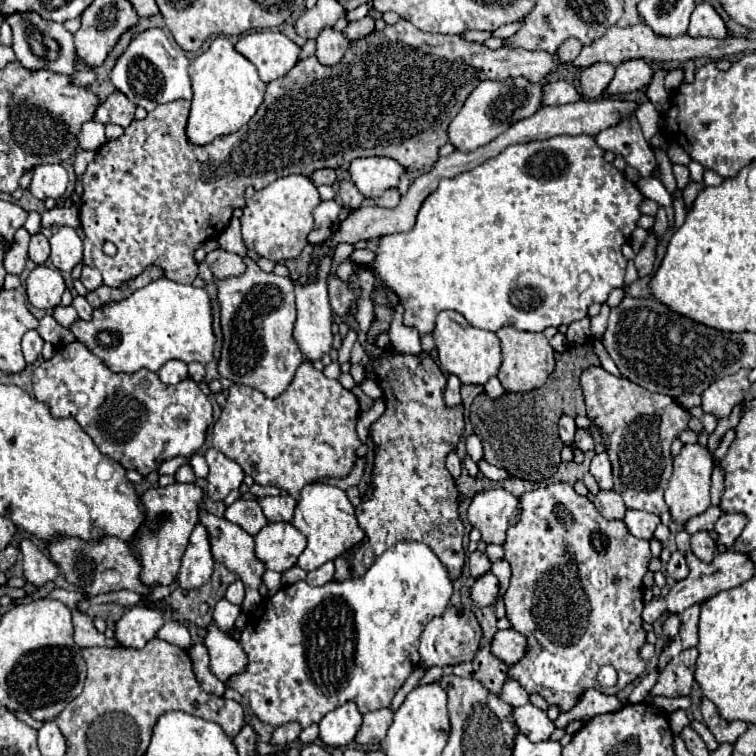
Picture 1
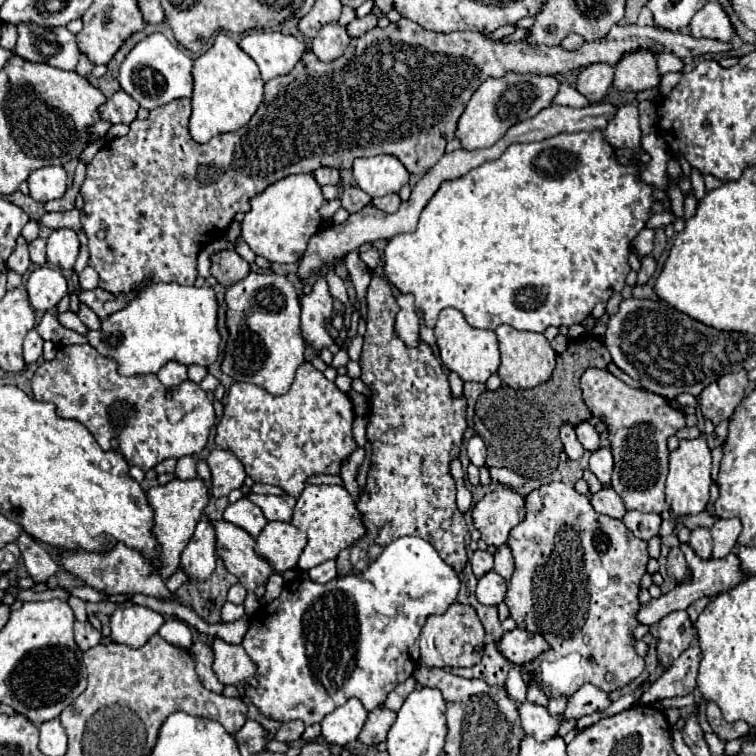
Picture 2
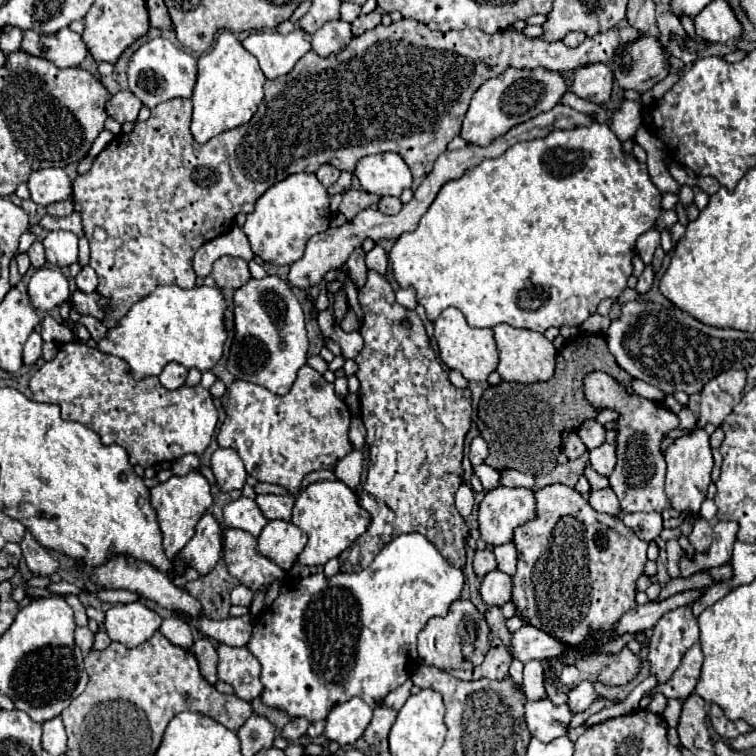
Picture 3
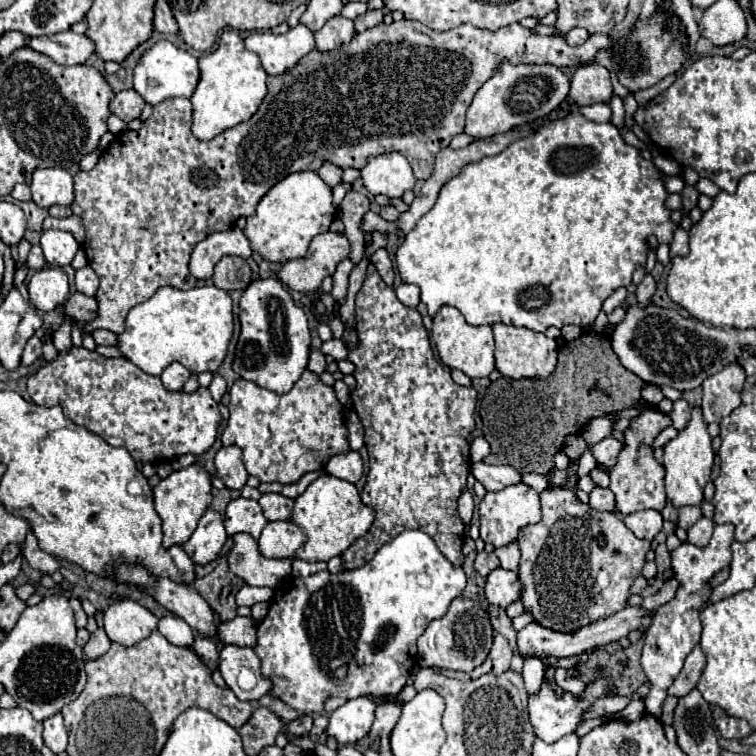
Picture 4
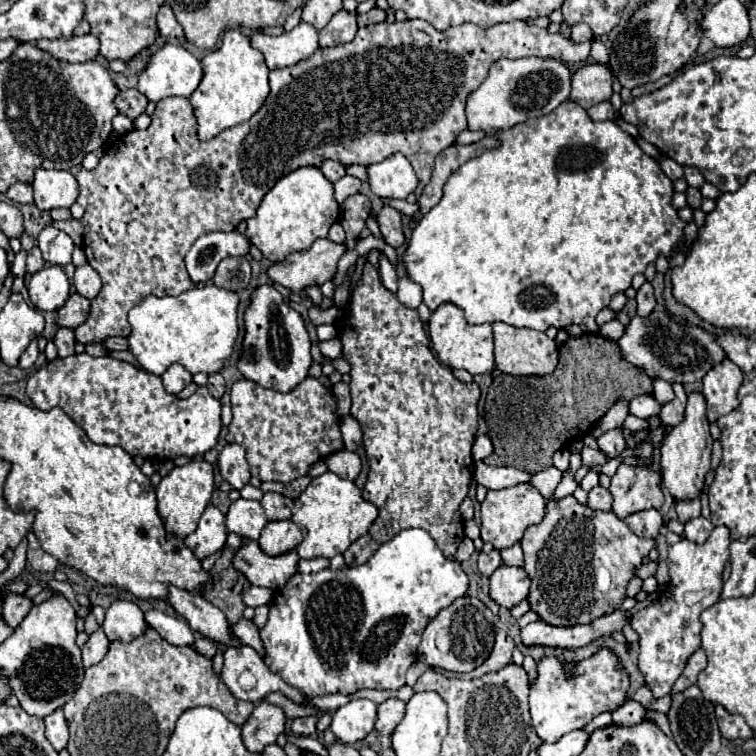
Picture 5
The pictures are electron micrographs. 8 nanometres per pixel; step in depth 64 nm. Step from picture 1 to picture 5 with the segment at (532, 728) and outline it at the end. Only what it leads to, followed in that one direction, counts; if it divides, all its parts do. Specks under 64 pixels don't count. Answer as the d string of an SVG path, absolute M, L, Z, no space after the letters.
M600 650L588 660L582 660L572 672L572 680L566 678L566 668L556 658L544 658L538 662L538 678L530 686L530 714L536 734L544 742L558 742L566 732L584 728L600 712L614 712L626 700L628 674L618 670L618 658L610 650Z

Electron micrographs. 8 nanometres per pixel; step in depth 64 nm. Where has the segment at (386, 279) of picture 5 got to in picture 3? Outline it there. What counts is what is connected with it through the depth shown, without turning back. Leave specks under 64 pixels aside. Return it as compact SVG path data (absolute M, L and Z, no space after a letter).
M374 246L370 252L366 252L366 266L382 276L388 272L388 258L382 246Z

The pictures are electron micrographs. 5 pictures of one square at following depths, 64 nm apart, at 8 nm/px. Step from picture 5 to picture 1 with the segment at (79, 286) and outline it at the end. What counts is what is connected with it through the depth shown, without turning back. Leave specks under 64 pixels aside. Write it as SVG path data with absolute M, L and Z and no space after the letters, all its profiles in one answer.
M84 266L84 268L82 268L80 282L82 282L88 290L96 290L98 286L102 286L102 274L100 274L100 270L96 270L96 268Z

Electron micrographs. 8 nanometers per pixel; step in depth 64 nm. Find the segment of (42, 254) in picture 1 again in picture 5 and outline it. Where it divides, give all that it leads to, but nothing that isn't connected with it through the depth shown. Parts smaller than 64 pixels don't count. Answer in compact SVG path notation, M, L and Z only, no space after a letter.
M34 246L30 252L28 252L28 272L30 274L34 274L34 272L38 272L38 270L42 270L44 268L44 258L42 258L42 252L40 252L40 248L38 246Z

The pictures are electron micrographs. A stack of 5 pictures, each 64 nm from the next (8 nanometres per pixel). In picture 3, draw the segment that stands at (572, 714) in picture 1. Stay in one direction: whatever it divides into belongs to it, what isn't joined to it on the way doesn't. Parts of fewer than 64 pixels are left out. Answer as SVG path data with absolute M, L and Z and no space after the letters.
M588 680L582 682L582 684L578 684L574 690L570 690L568 696L570 696L568 706L570 706L570 712L574 712L574 714L584 712L592 702L596 702L596 700L600 698L600 696L596 694L592 682L588 682Z

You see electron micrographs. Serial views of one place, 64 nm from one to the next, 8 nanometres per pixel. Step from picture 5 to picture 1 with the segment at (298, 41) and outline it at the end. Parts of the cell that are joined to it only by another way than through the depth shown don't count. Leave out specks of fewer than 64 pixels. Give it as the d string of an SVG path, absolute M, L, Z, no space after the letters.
M280 30L244 34L234 48L258 68L260 80L266 84L288 74L300 54L300 48Z

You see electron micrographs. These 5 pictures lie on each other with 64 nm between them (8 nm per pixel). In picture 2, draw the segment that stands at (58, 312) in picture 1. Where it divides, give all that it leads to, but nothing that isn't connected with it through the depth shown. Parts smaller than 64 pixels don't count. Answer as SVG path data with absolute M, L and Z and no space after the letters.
M66 310L66 312L60 312L58 314L58 322L70 330L76 330L80 334L86 334L86 326L80 322L80 318L72 312L72 310Z

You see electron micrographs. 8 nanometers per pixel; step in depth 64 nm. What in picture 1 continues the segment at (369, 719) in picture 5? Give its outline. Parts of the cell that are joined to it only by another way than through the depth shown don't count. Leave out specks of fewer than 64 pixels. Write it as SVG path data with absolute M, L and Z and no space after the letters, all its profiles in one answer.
M346 702L344 706L338 706L336 710L328 712L320 720L320 740L326 746L342 748L348 742L354 740L358 728L362 724L362 714L358 712L354 702Z

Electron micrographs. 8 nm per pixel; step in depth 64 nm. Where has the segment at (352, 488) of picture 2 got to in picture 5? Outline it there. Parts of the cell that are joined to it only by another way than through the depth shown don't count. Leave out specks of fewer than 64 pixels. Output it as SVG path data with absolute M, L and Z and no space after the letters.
M348 450L334 452L324 462L326 462L330 472L334 472L340 478L346 478L346 480L356 480L356 476L360 474L360 468L362 468L358 454L356 452L348 452Z

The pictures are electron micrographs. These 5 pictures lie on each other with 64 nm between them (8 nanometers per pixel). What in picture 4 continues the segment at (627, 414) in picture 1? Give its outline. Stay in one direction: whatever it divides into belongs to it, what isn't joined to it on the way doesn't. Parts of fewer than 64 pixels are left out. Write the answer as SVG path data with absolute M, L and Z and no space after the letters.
M638 404L638 416L630 420L630 426L624 430L624 446L618 454L616 466L610 470L610 490L616 494L616 510L626 516L638 510L662 510L666 506L664 492L664 466L654 458L652 442L666 428L672 426L668 414L660 412L654 406Z

